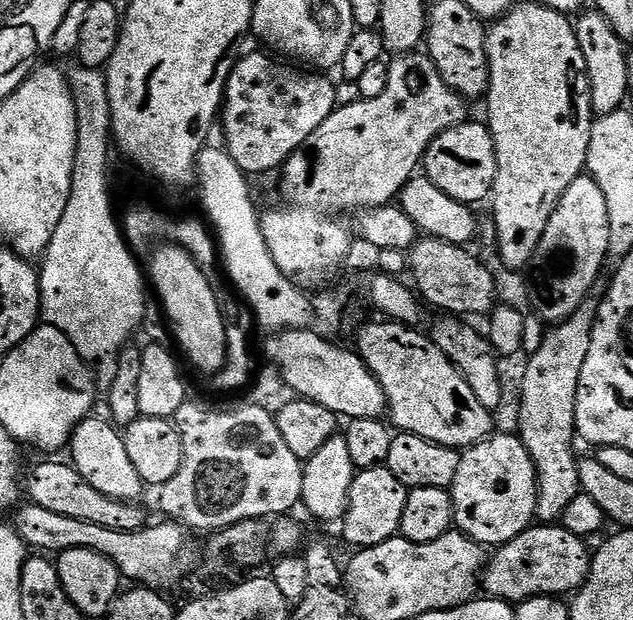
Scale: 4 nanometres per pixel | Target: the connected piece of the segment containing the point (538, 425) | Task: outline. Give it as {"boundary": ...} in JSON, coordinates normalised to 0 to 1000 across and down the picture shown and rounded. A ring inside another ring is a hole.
{"boundary":[[[913,500],[897,516],[886,518],[872,532],[863,534],[856,556],[829,582],[829,602],[823,606],[823,666],[817,671],[820,708],[842,747],[848,766],[848,829],[847,837],[856,847],[874,848],[885,840],[896,816],[918,794],[912,742],[905,735],[905,710],[908,711],[908,635],[915,619],[915,603],[930,563],[930,542],[937,537],[935,502]]]}

